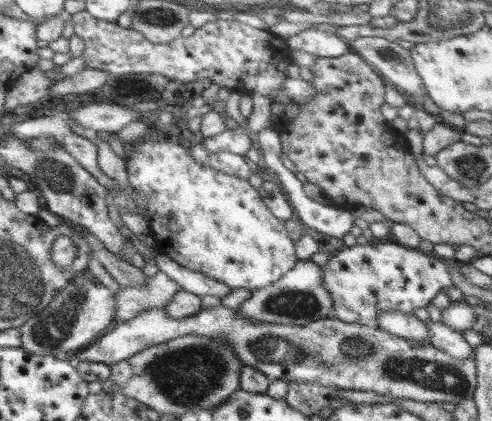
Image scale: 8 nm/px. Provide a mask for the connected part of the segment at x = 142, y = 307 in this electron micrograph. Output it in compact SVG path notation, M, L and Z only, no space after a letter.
M159 271L156 276L148 276L145 288L122 288L116 292L119 312L116 320L130 321L140 313L153 309L168 309L183 290L178 281L166 272Z

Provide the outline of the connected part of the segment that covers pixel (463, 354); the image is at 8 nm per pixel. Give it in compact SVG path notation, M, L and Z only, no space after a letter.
M425 308L416 310L413 315L428 326L428 330L430 330L430 344L434 348L447 352L450 357L457 360L473 360L474 348L464 340L460 332L452 330L442 321L435 323L428 320Z

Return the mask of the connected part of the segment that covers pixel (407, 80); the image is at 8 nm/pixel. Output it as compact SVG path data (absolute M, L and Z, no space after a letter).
M369 36L354 39L349 45L350 50L359 54L384 78L387 85L413 96L418 104L424 100L425 95L428 95L422 78L414 71L412 54L410 54L414 42L408 42L406 46L410 48L404 48L400 42Z

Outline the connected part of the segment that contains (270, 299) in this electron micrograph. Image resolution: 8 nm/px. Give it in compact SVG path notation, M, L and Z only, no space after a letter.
M298 261L297 264L273 284L254 290L252 297L241 304L237 312L253 321L280 323L285 325L302 325L314 319L333 316L333 301L325 288L323 268L312 261Z

